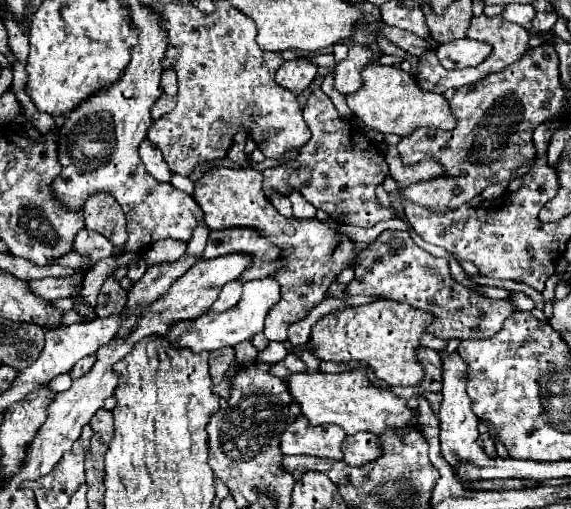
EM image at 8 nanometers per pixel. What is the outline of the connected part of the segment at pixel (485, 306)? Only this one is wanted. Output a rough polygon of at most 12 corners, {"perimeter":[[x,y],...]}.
{"perimeter":[[384,231],[348,293],[436,317],[440,339],[490,339],[518,311],[452,277],[406,231]]}

